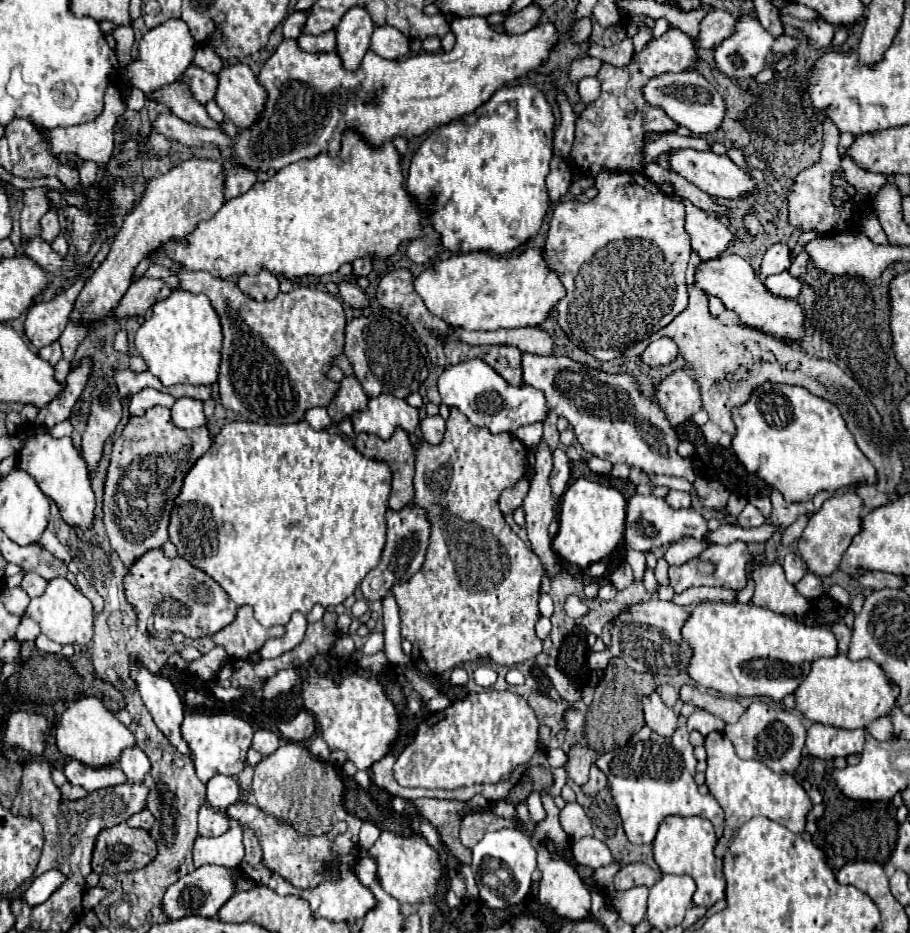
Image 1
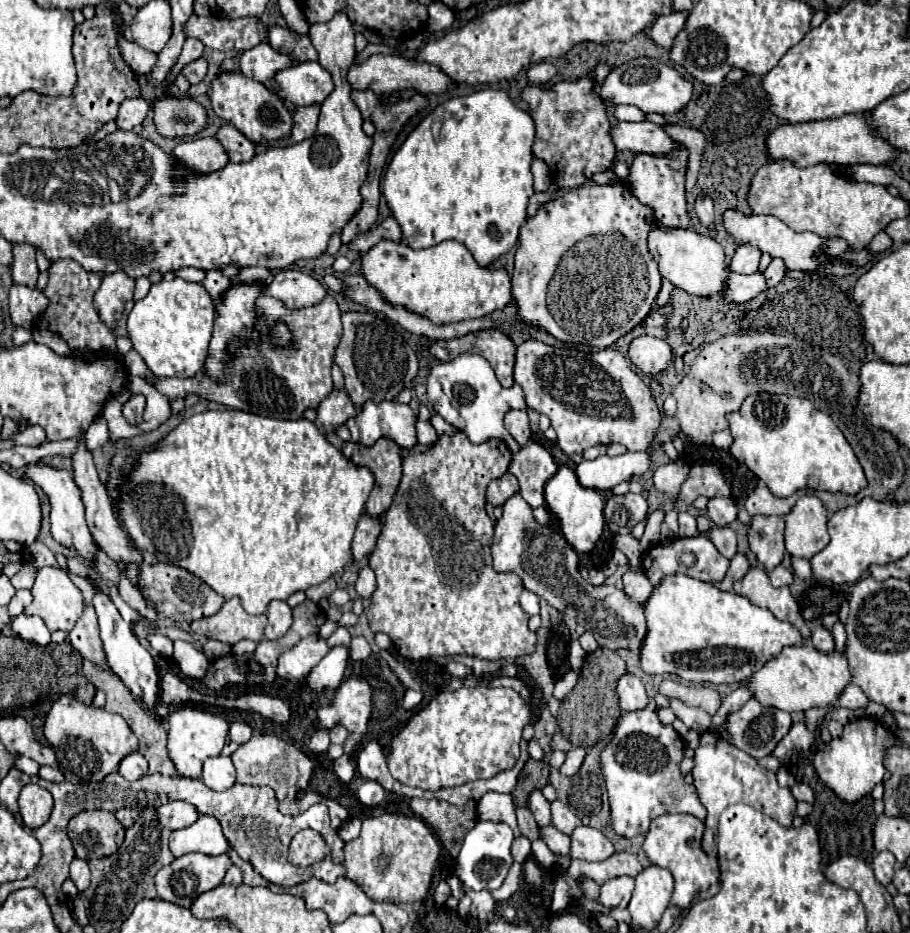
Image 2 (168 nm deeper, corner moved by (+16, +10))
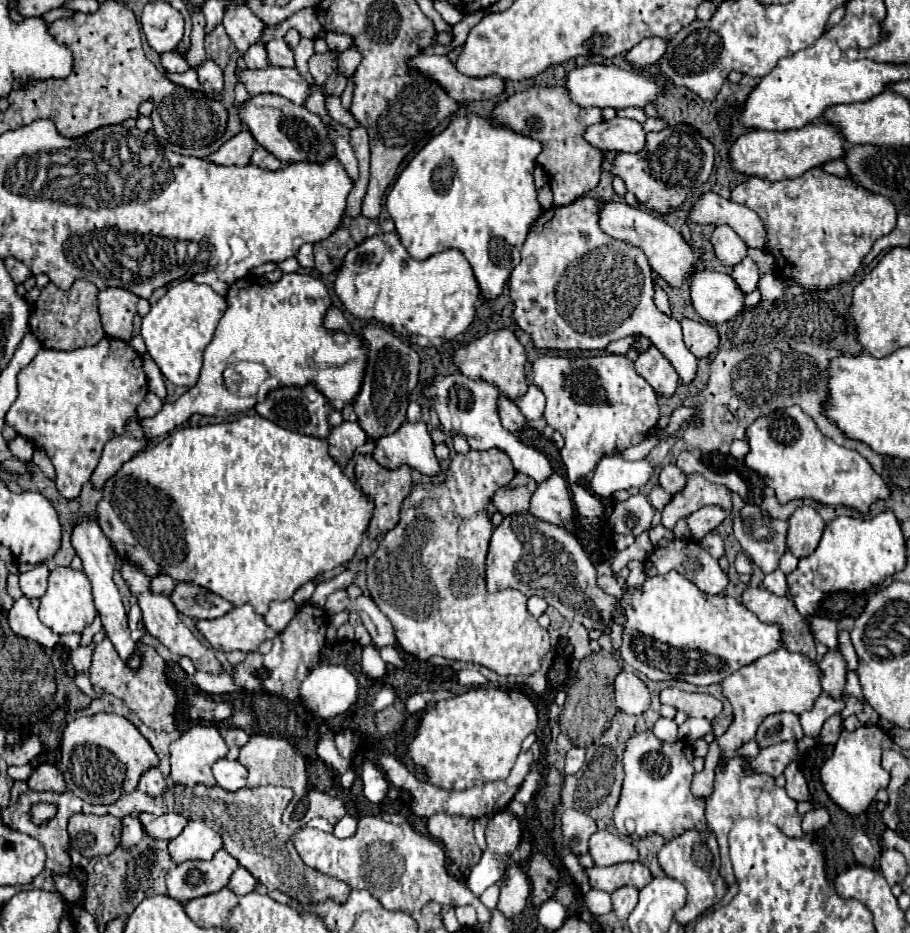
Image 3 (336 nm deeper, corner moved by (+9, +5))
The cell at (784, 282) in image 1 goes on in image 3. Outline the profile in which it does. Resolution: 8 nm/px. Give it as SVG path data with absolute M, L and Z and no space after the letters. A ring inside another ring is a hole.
M695 266L693 274L689 276L689 290L693 308L709 324L727 322L743 310L745 294L737 288L729 274Z

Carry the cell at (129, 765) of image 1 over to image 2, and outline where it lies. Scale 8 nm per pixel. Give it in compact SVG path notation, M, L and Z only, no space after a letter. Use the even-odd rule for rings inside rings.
M134 751L132 755L126 755L126 757L120 761L118 773L120 773L122 777L126 777L128 781L136 781L136 779L140 779L140 777L146 775L146 769L148 769L146 759L144 759L138 751Z

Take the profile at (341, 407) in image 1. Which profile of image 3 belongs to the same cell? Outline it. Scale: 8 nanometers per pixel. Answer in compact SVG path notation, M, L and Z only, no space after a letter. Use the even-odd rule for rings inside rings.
M343 422L341 426L331 428L331 436L327 438L329 454L341 468L345 468L345 464L353 458L355 450L363 446L365 440L367 434L357 422Z

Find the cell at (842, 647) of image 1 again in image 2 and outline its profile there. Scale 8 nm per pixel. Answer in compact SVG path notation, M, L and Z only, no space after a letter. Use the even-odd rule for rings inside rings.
M822 623L816 625L816 629L812 631L810 641L812 641L812 645L814 645L818 651L822 651L822 653L834 651L834 639L832 639L832 633L830 633Z

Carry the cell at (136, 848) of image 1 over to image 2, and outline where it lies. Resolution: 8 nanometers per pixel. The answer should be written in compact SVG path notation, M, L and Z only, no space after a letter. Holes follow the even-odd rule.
M82 811L68 823L68 837L78 859L100 859L124 843L124 827L112 811Z

